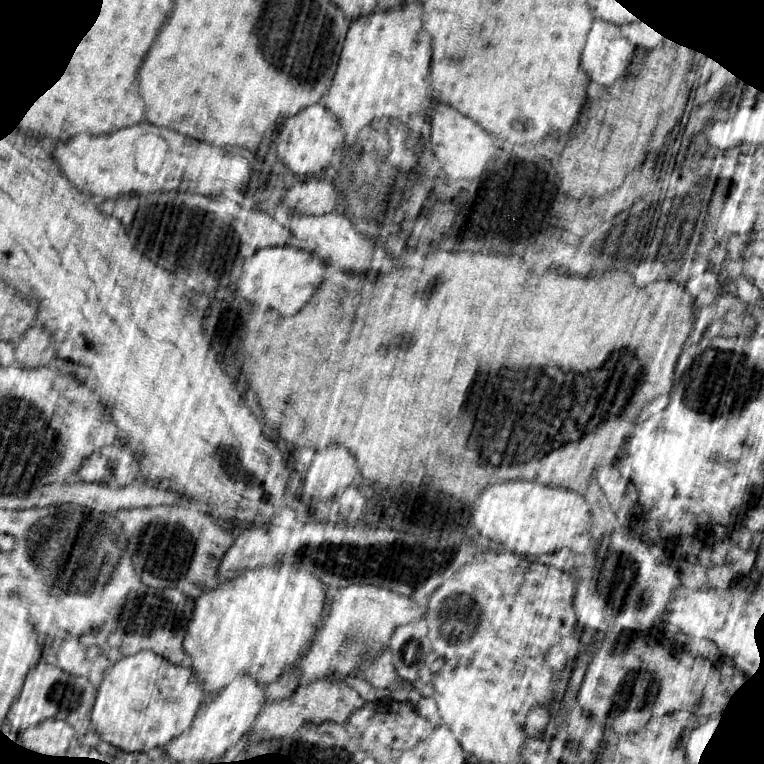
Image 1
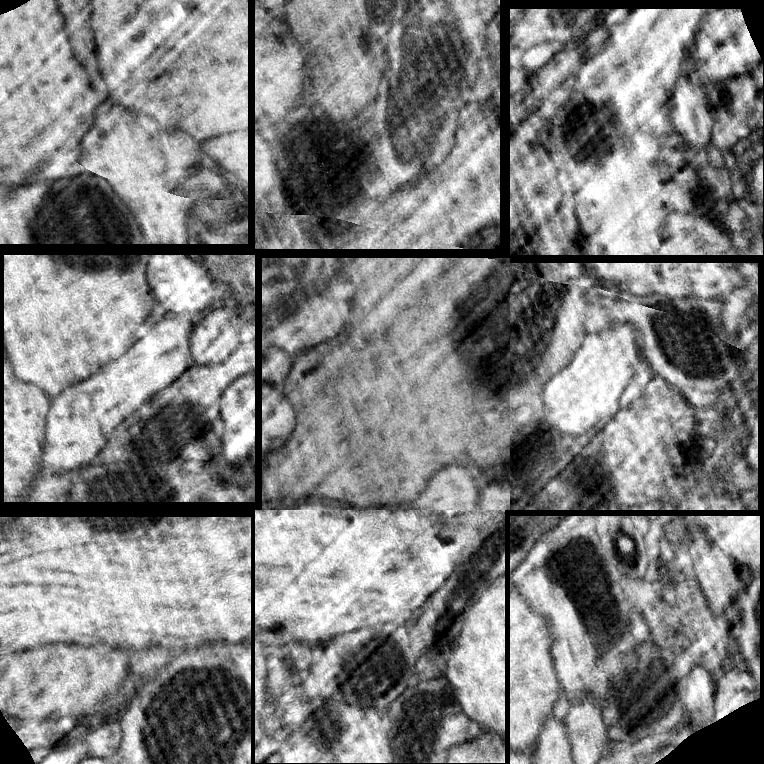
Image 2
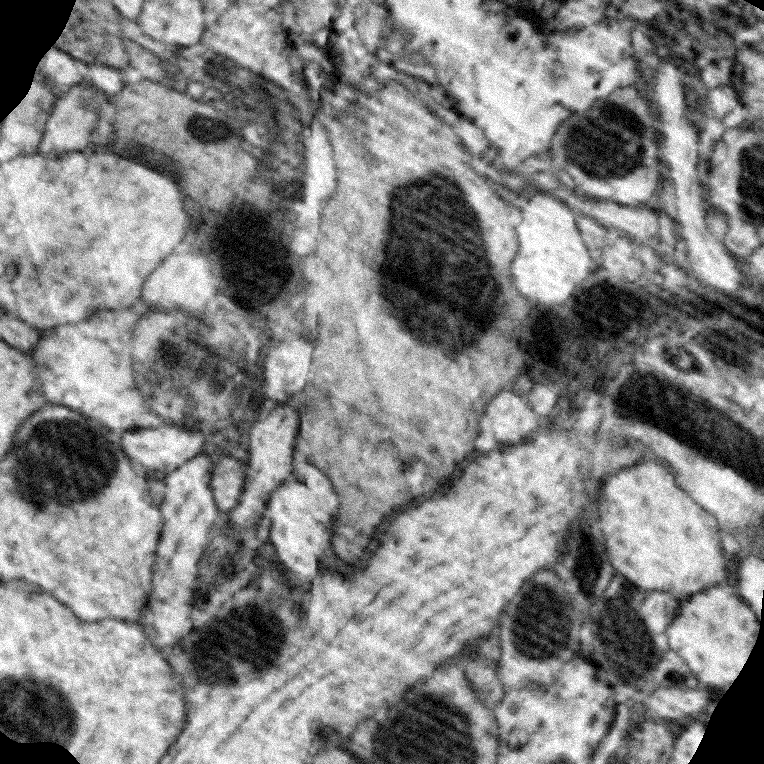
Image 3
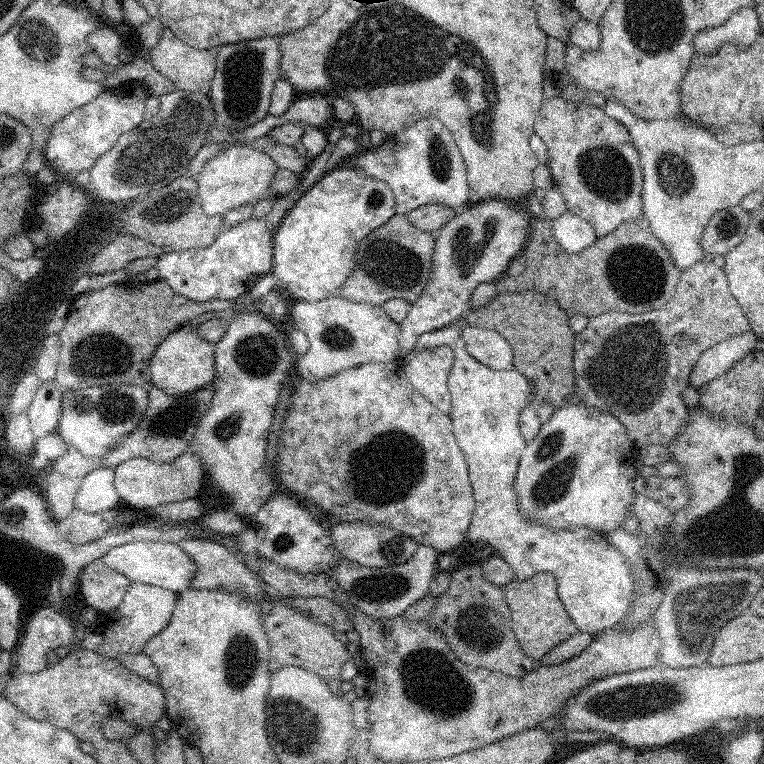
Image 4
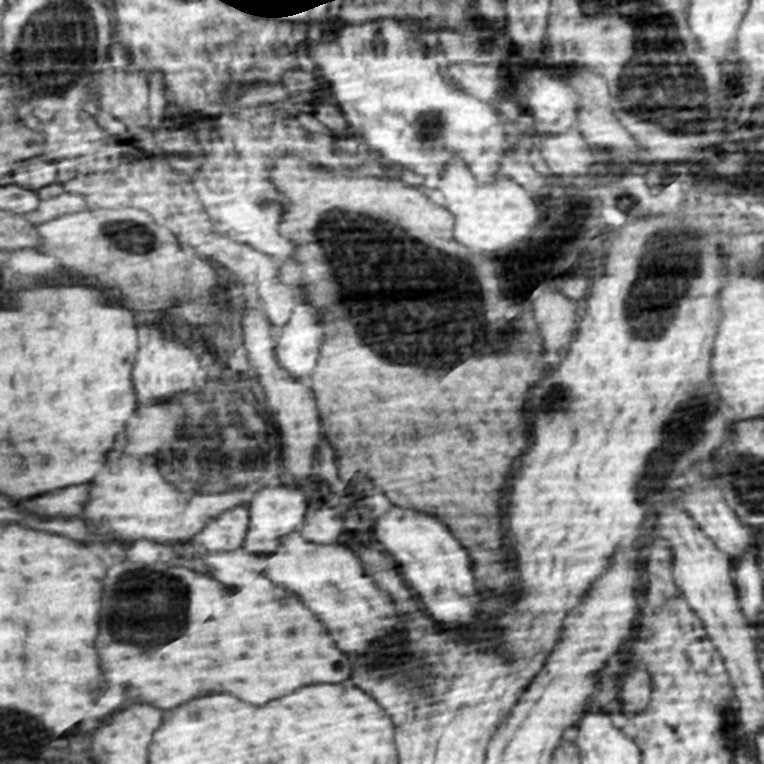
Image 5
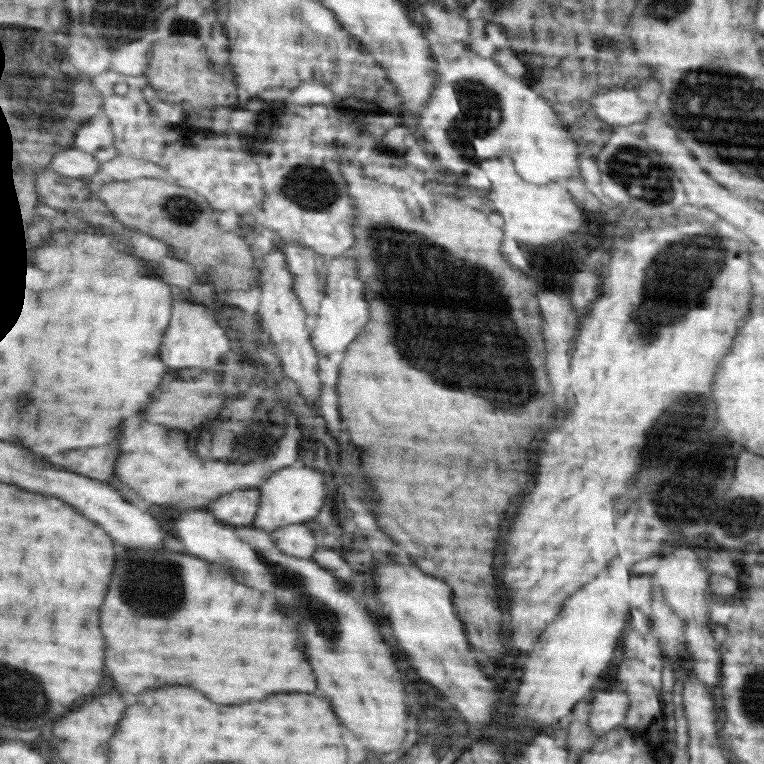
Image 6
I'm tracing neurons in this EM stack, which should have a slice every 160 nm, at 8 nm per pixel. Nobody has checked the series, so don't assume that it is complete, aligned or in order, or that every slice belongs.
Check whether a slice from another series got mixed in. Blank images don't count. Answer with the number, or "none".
4

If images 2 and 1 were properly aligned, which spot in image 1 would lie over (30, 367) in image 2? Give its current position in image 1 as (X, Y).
(153, 94)

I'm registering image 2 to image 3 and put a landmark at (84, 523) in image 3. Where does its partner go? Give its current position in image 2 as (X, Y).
(82, 301)

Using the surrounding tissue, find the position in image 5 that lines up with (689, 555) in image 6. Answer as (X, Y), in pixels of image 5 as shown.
(726, 520)

